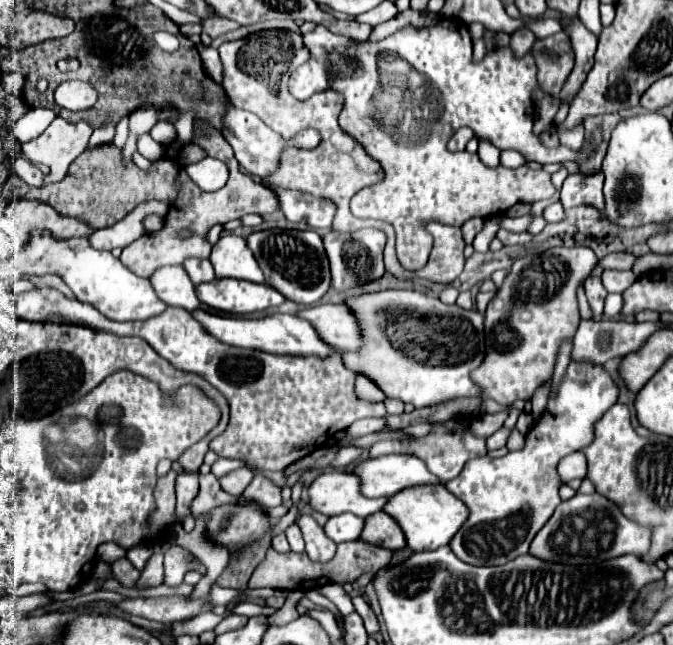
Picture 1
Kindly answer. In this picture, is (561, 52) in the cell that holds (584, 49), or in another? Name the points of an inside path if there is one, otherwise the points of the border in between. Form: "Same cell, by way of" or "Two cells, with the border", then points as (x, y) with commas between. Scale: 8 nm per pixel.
Two cells, with the border (558, 96), (564, 87), (565, 81), (567, 81), (567, 77), (571, 74), (575, 62), (572, 43), (565, 29)

